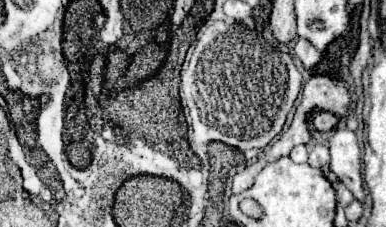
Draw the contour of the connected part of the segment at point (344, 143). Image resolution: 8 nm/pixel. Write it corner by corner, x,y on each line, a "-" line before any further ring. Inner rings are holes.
347,128
333,130
333,136
329,140
329,152
331,152
329,168
351,190
351,194
359,202
363,202
365,190
363,190
363,176
361,176
361,150
355,132

